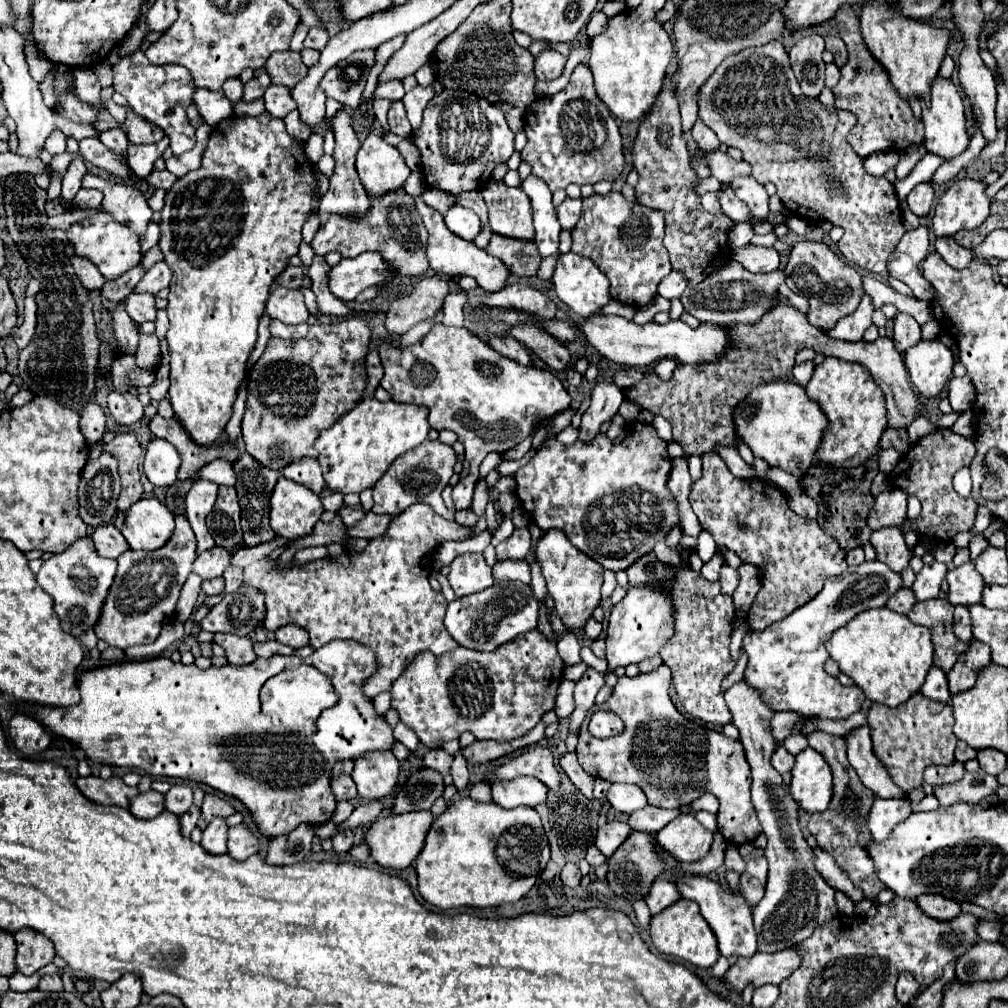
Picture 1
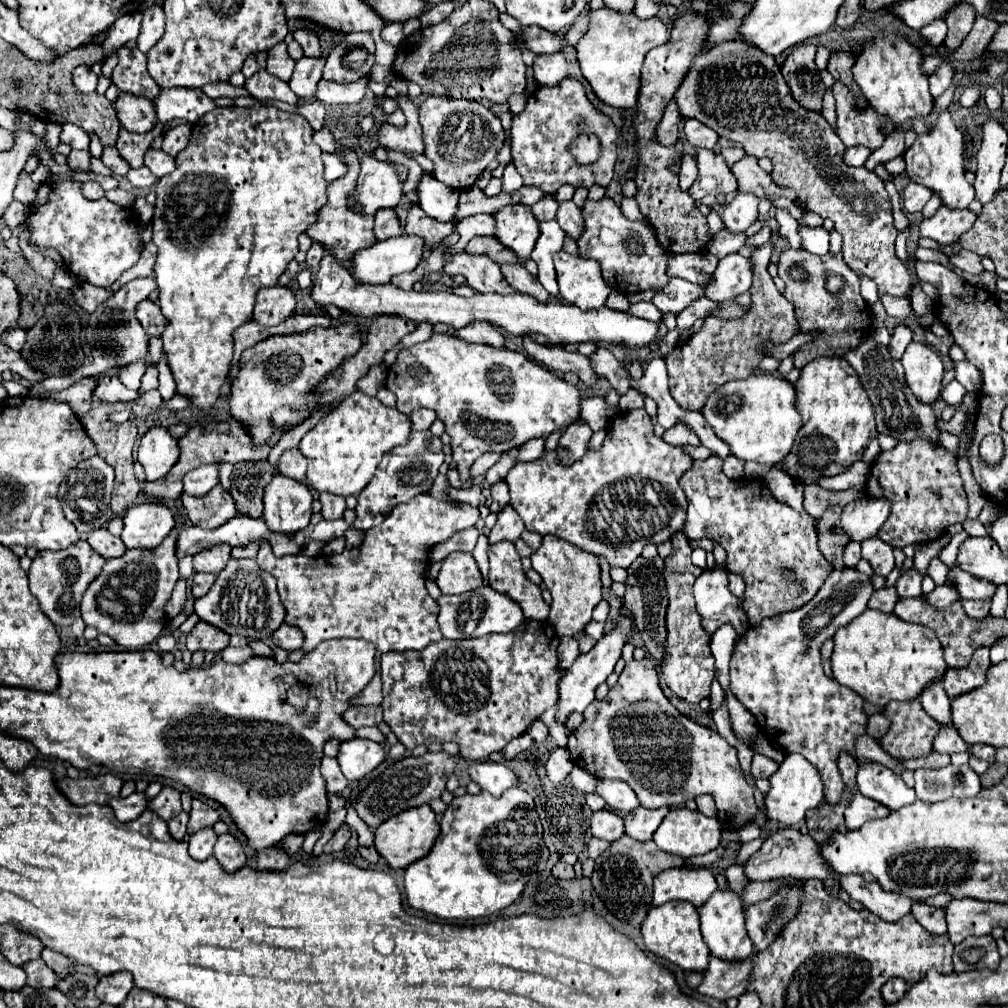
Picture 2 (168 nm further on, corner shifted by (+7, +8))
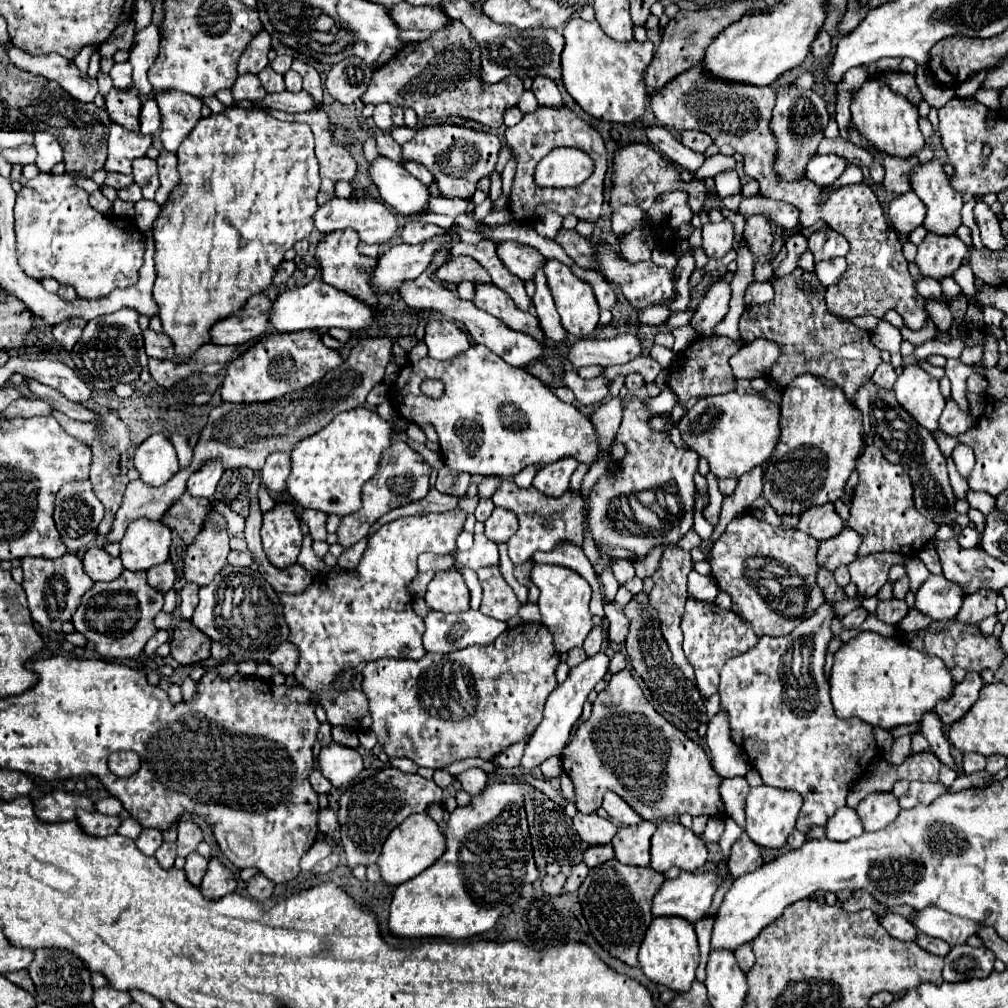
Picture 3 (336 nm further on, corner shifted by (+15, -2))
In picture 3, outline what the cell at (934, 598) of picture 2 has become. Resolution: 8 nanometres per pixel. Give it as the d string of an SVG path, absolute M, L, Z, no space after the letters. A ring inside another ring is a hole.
M912 606L910 612L908 612L908 616L900 622L900 628L902 628L904 632L914 632L914 630L928 628L930 622L932 622L932 620L930 620L926 614L920 614L920 610L918 610L916 606Z

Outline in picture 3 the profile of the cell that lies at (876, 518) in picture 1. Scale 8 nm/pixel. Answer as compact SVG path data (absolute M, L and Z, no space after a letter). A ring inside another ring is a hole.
M844 524L842 532L826 542L820 542L818 550L818 564L826 566L828 570L834 570L840 564L850 564L858 556L860 546L860 534L852 530L848 524Z

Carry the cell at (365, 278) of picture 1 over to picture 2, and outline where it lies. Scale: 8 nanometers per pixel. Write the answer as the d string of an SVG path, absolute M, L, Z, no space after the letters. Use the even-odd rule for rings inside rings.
M400 234L356 252L350 272L362 284L388 284L392 276L416 270L422 254L424 240L420 236Z

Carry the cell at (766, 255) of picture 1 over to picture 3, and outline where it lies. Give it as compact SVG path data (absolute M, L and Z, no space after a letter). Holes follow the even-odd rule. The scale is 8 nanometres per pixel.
M716 278L716 282L708 288L704 298L700 300L696 314L692 318L692 326L702 334L702 336L712 336L712 328L726 316L728 312L728 302L732 298L732 288L730 282L724 278Z

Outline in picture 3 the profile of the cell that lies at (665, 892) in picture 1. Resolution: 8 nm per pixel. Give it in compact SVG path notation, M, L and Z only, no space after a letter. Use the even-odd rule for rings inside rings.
M682 872L674 880L664 880L658 894L654 896L652 914L654 916L680 916L680 918L686 918L688 922L696 922L706 916L706 912L712 904L712 896L724 878L726 878L726 872L722 876L716 876L714 872L708 872L708 874Z

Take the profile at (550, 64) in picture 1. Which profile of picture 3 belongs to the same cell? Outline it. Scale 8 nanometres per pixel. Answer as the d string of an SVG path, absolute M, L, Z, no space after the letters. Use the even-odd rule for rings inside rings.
M536 76L534 84L532 84L532 92L534 92L534 96L536 96L536 100L538 100L540 106L552 106L552 108L562 106L560 90L558 90L556 82L550 80L550 78Z

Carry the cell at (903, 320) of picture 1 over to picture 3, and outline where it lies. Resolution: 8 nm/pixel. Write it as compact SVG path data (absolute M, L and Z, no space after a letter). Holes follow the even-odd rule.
M882 362L882 364L876 368L876 372L872 374L872 378L874 378L874 382L876 382L878 386L892 388L894 382L896 382L896 370L894 370L892 364L884 364L884 362Z

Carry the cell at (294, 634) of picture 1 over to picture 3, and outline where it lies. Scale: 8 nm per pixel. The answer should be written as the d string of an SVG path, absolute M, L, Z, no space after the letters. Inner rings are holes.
M282 642L270 656L270 664L274 666L276 672L282 672L282 674L292 674L292 670L296 668L296 646L292 646L290 642Z

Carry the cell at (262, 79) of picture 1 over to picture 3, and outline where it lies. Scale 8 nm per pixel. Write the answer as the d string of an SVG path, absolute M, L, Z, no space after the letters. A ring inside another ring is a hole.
M262 30L254 40L252 46L248 46L248 50L240 56L240 64L238 64L238 74L258 74L266 64L268 64L268 54L270 50L270 34L266 30Z

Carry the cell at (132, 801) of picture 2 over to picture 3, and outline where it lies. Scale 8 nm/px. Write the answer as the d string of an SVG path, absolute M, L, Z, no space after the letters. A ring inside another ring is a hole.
M78 810L76 812L80 824L84 826L84 830L88 830L88 834L96 834L96 836L110 836L116 834L118 826L120 826L120 816L106 816L100 812L86 812L86 810Z

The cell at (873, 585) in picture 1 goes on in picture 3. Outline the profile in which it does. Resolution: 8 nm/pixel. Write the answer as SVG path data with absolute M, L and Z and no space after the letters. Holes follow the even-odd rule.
M824 600L824 604L806 618L786 636L780 638L760 638L754 648L738 654L726 662L720 672L720 704L728 710L732 740L740 744L750 756L752 766L760 772L764 784L776 788L790 788L802 794L804 806L796 828L806 832L812 824L824 826L838 808L846 806L846 796L854 780L858 780L868 768L870 760L876 756L876 740L872 726L860 718L838 718L832 710L828 696L828 680L824 676L824 656L828 642L832 640L830 622L838 618L834 604Z

